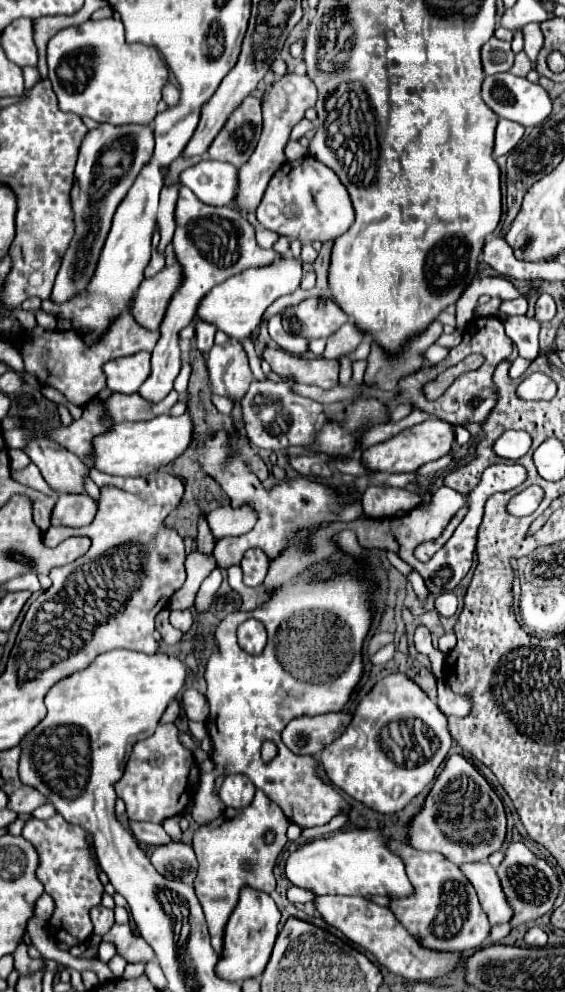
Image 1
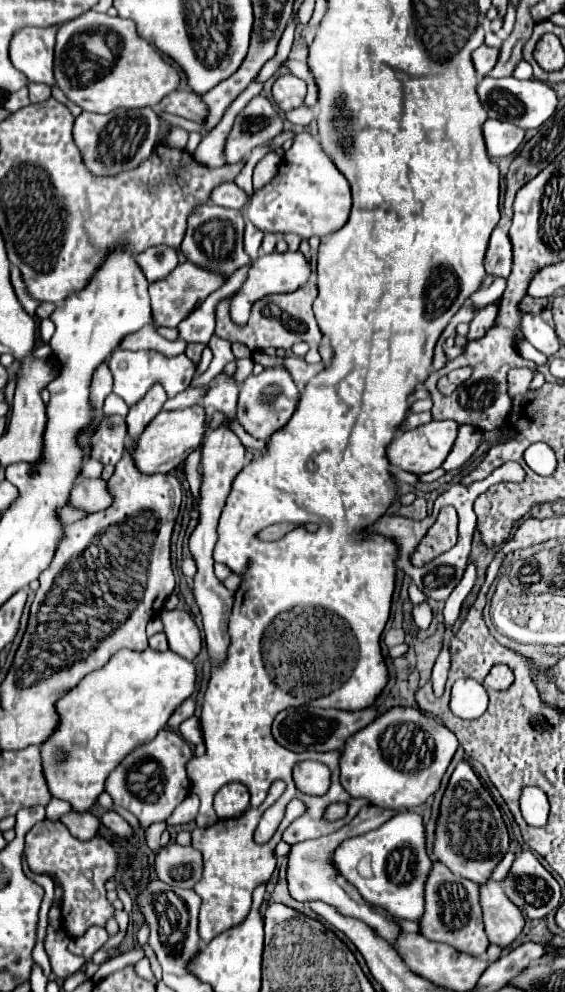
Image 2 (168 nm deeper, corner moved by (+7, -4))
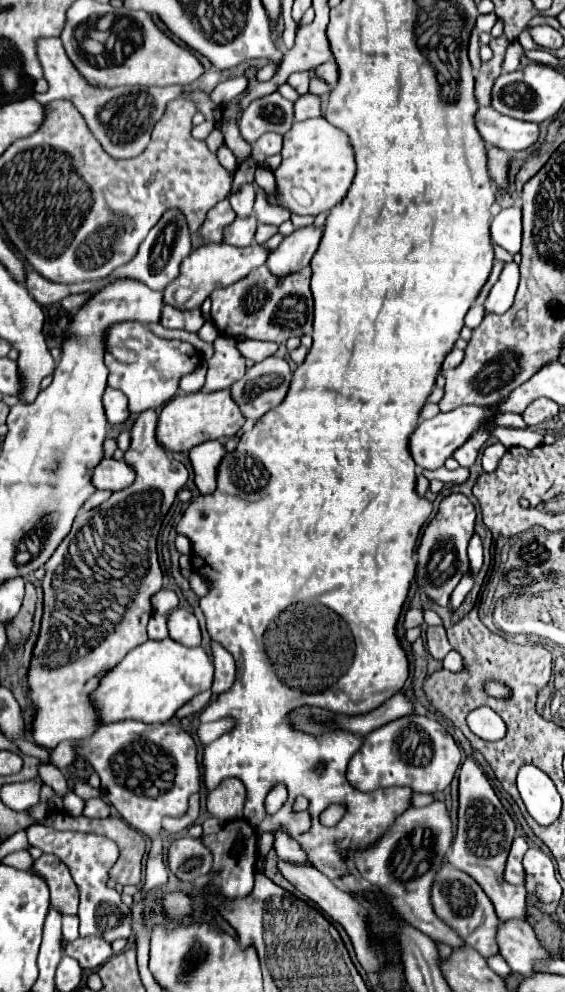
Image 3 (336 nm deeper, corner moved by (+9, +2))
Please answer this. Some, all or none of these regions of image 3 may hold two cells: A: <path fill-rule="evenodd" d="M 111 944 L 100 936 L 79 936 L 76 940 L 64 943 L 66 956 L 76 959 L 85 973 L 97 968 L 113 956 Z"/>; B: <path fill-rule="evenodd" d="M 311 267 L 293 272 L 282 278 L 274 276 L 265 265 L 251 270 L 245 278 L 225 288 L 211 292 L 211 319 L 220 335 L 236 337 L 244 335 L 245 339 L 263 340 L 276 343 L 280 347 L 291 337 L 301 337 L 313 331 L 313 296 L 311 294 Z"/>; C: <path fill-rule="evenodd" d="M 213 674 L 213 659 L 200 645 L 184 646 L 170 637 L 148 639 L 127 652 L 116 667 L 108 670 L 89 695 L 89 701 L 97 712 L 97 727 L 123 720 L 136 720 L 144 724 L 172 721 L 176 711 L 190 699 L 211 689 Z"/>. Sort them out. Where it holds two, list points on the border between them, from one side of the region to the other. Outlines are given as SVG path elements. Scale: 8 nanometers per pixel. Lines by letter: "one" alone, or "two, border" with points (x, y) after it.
A: one
B: one
C: one

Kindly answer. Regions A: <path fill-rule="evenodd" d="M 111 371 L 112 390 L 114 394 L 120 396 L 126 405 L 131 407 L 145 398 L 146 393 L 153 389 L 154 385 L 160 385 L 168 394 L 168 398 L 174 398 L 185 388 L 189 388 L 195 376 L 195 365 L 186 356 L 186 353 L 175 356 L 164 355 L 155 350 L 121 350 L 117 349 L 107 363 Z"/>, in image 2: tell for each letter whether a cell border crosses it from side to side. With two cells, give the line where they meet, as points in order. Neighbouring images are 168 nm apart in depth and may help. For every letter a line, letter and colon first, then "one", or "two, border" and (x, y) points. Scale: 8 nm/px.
A: one

